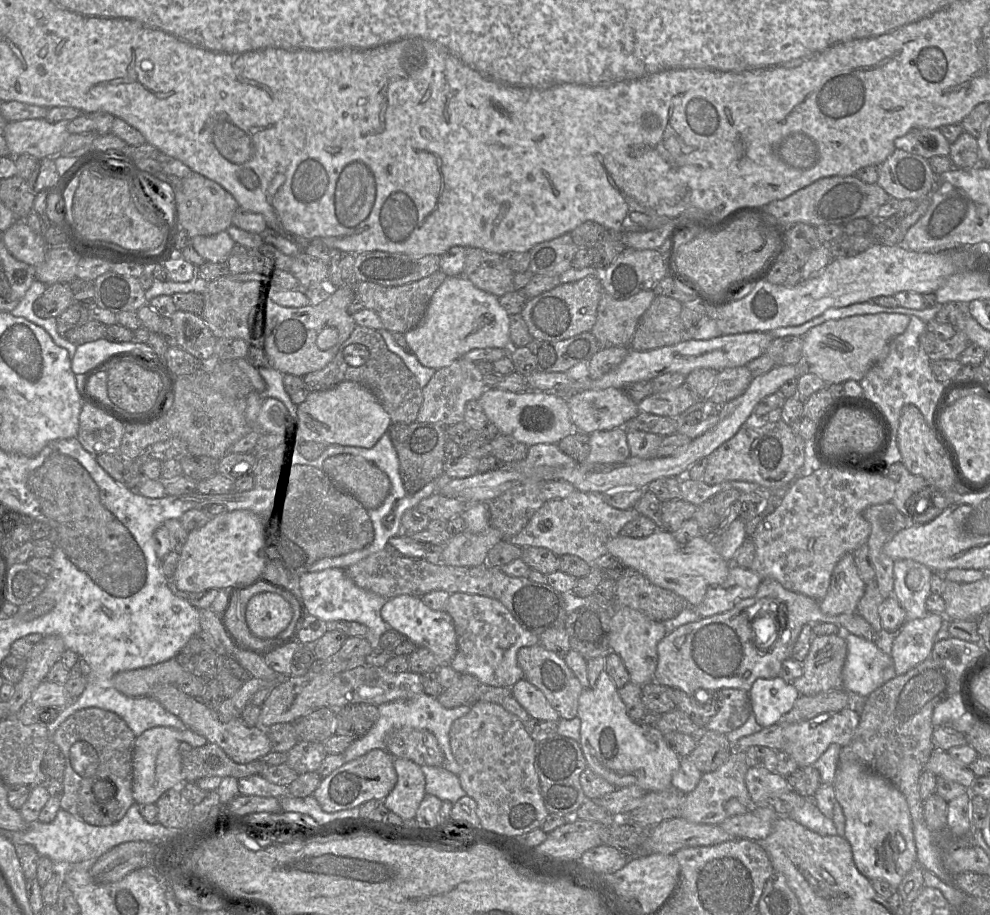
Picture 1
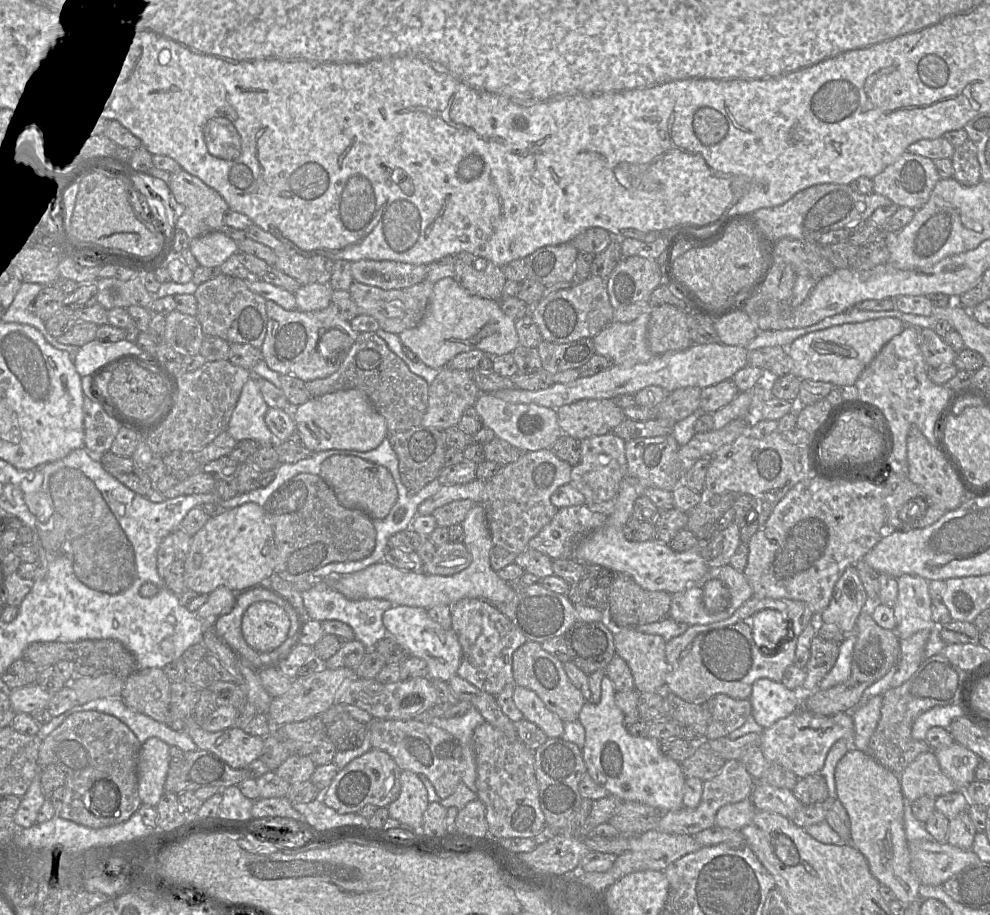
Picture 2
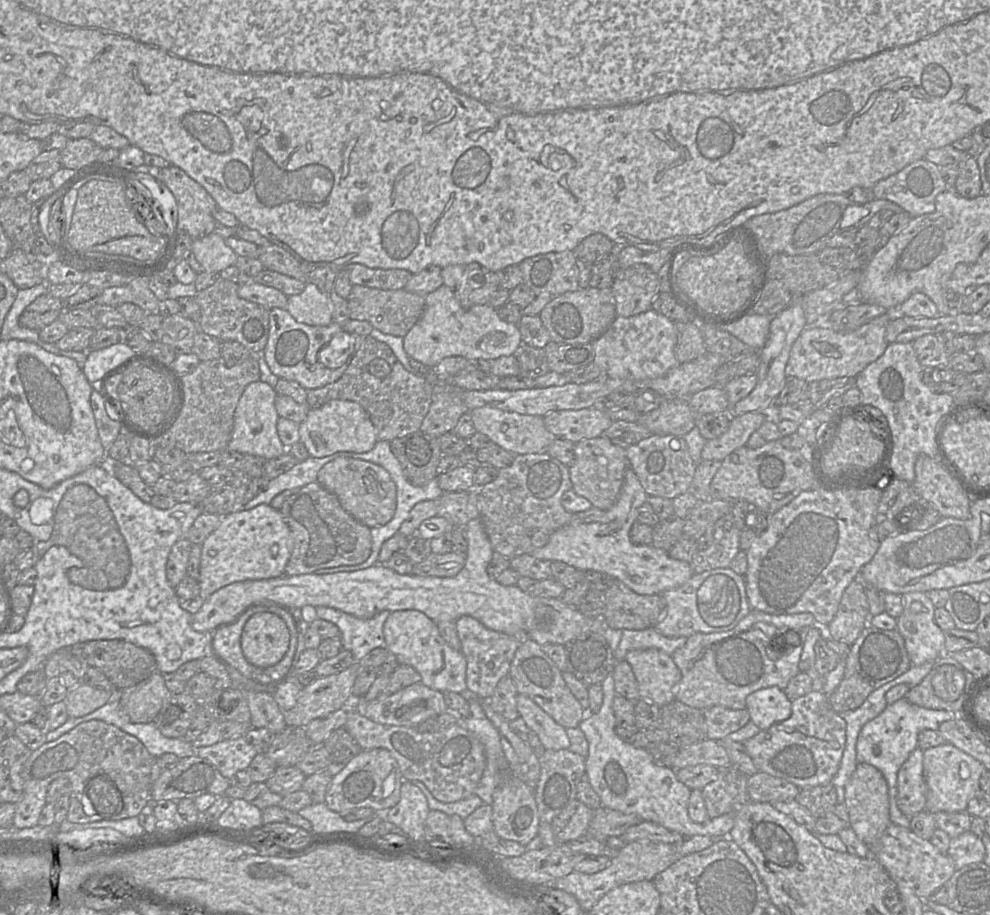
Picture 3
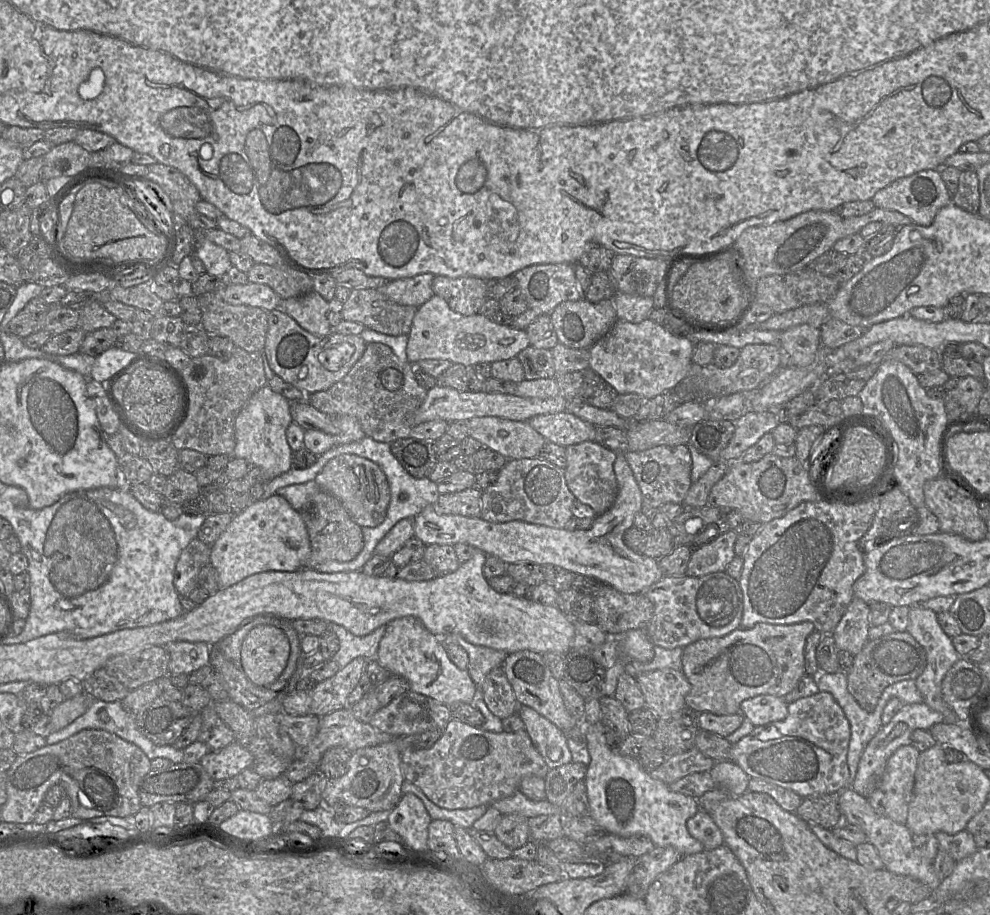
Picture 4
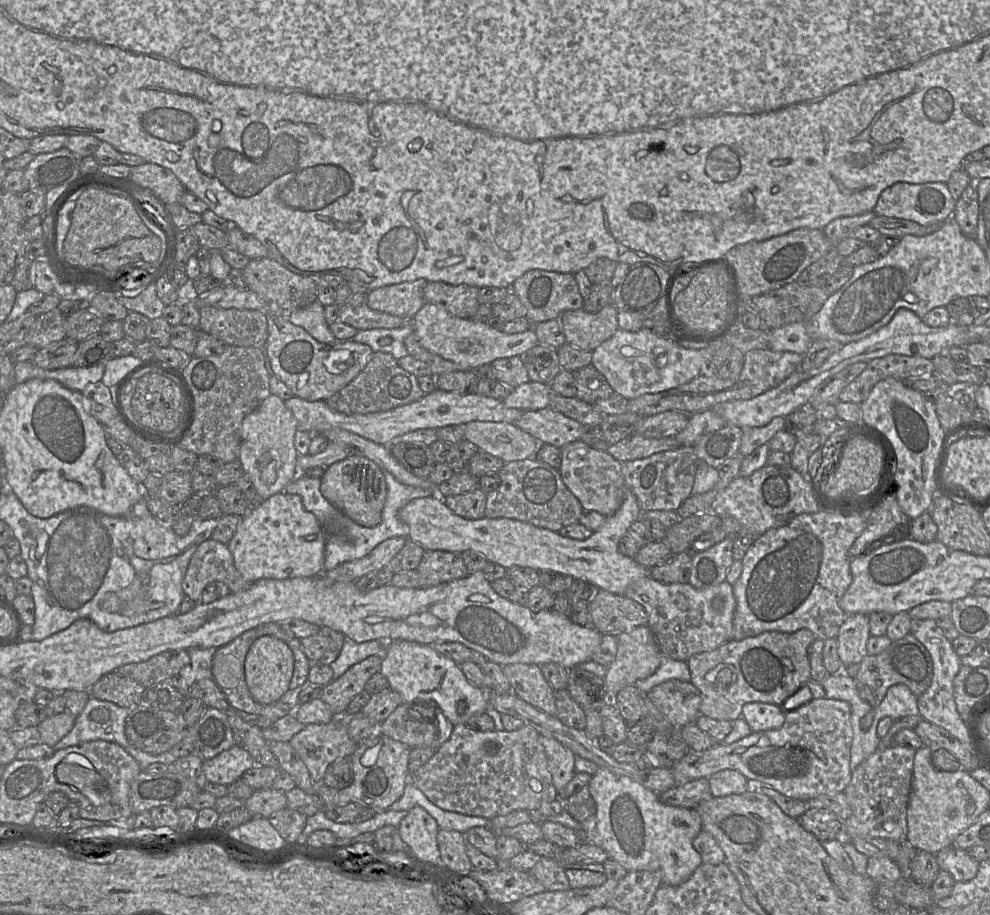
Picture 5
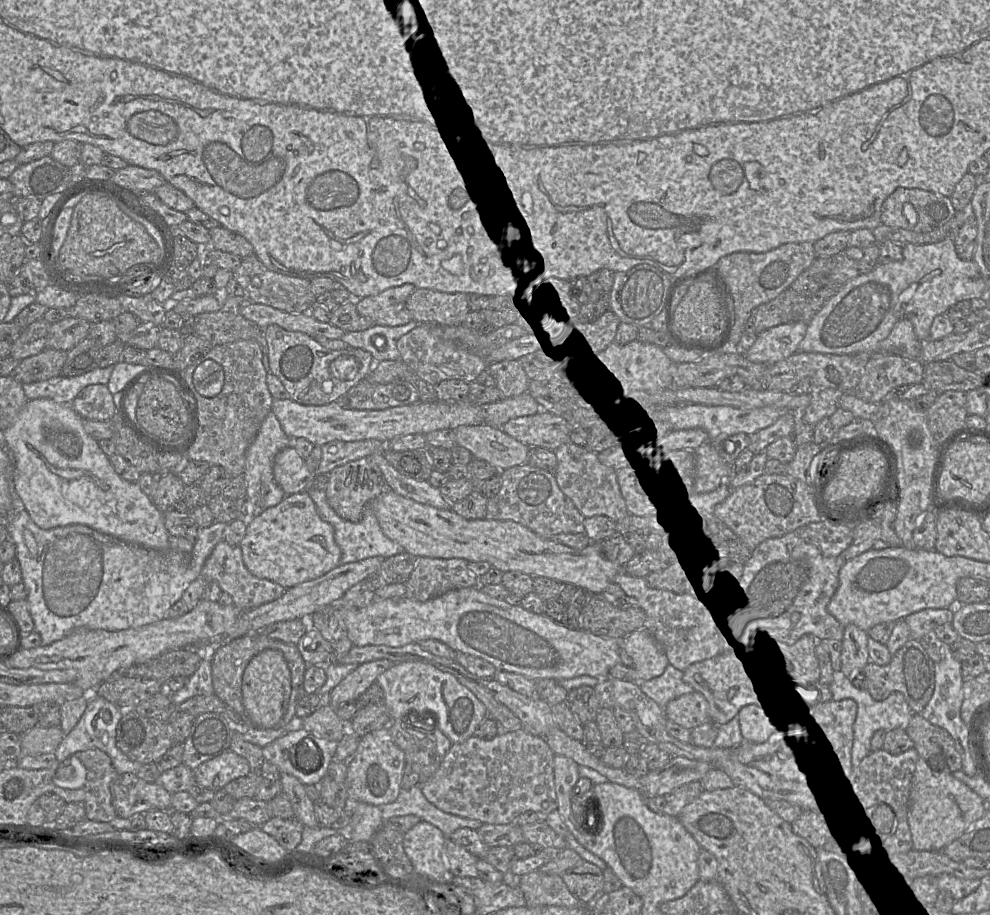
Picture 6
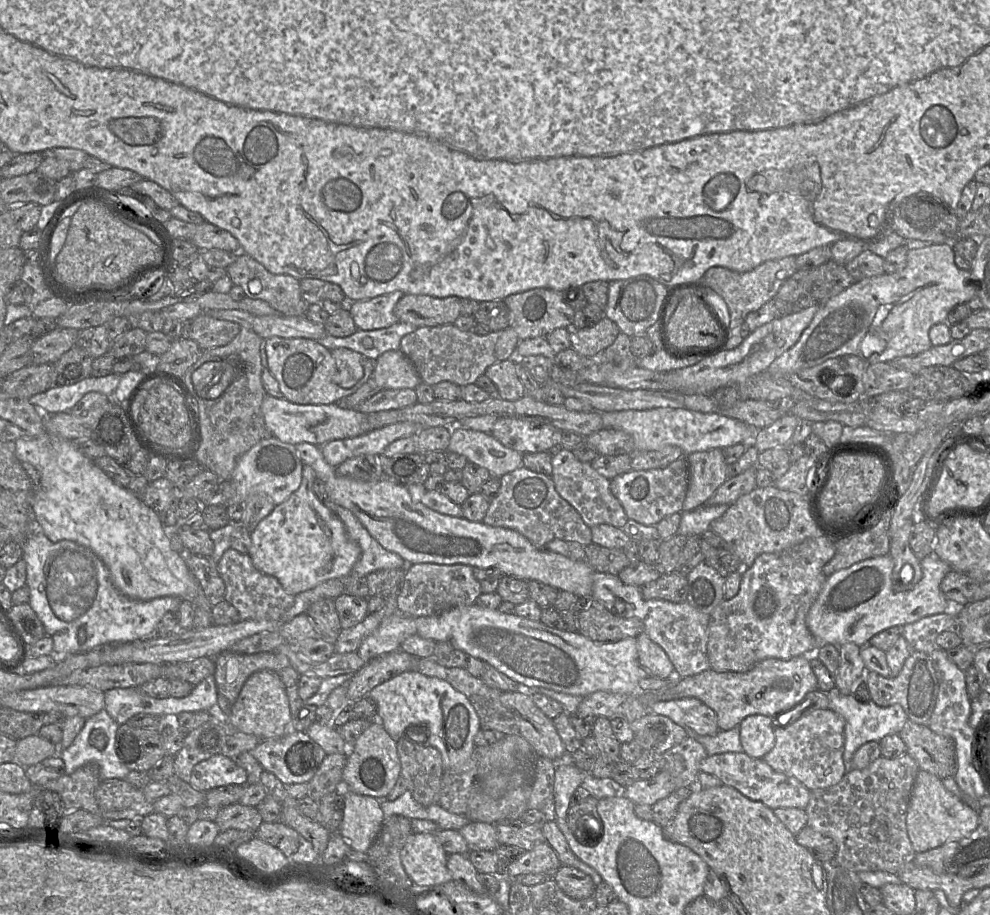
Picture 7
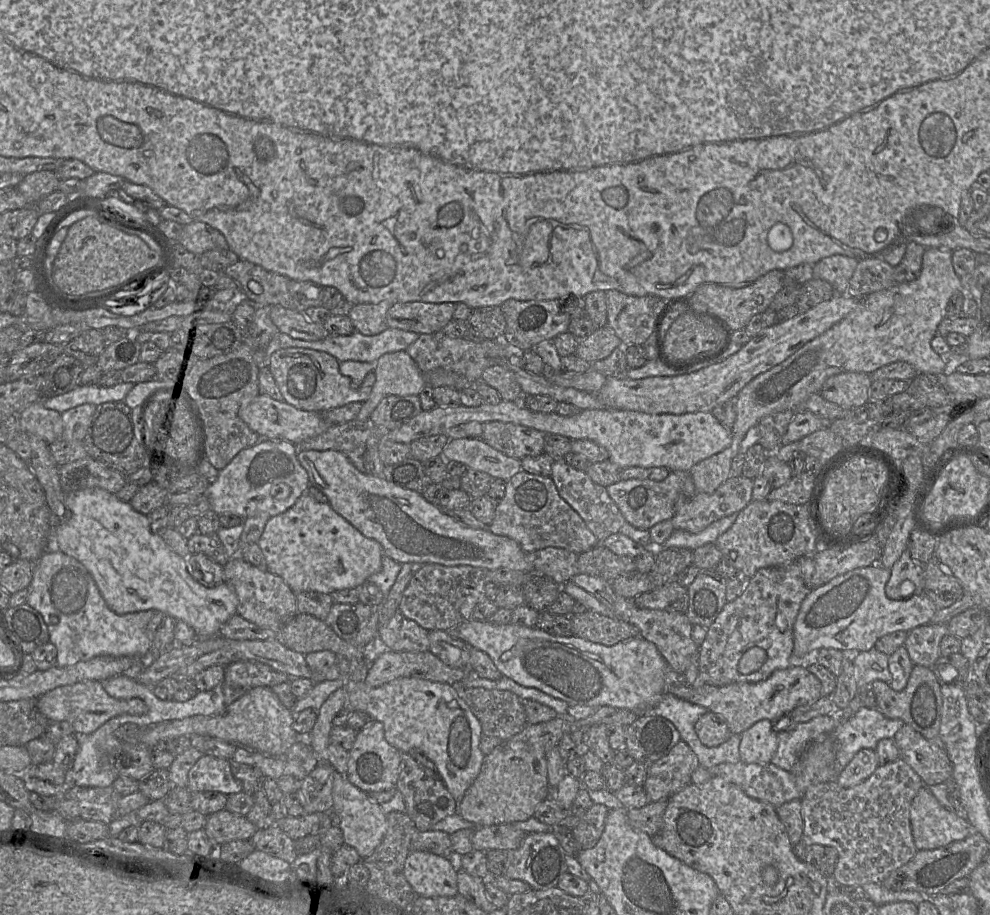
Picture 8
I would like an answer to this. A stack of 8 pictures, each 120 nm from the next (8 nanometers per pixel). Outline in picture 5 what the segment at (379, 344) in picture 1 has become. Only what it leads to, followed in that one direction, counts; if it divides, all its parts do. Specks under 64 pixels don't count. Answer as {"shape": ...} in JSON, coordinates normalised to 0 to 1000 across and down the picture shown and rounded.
{"shape":[[[377,385],[369,402],[348,423],[328,439],[337,449],[349,452],[372,452],[392,449],[424,437],[429,430],[419,410],[406,403],[393,386]]]}

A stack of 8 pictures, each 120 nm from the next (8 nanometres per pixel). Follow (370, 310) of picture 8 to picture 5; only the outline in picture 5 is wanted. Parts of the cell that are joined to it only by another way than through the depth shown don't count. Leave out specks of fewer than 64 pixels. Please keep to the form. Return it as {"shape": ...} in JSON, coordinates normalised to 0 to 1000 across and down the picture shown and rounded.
{"shape":[[[429,305],[410,307],[381,315],[371,320],[372,334],[384,341],[416,349],[429,332],[427,315]]]}

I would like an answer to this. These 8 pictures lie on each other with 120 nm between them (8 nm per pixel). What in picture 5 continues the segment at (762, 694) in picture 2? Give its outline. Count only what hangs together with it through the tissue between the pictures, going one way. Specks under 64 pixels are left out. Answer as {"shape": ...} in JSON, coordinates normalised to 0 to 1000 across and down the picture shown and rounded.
{"shape":[[[761,767],[751,772],[748,784],[753,786],[760,800],[769,800],[790,795],[793,780],[789,772]]]}

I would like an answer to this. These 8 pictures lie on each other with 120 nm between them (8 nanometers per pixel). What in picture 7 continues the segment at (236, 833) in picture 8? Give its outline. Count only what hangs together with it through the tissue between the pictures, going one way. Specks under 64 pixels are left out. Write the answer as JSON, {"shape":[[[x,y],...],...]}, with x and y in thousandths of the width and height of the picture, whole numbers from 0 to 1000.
{"shape":[[[237,878],[223,883],[217,899],[222,908],[240,906],[259,909],[266,895],[259,882]]]}

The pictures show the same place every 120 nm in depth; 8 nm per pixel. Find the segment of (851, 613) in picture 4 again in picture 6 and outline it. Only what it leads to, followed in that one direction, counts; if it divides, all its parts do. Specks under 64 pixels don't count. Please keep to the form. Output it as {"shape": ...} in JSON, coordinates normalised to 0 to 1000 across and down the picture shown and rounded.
{"shape":[[[862,682],[853,685],[848,715],[848,732],[853,739],[858,741],[878,725],[877,697],[875,690]]]}

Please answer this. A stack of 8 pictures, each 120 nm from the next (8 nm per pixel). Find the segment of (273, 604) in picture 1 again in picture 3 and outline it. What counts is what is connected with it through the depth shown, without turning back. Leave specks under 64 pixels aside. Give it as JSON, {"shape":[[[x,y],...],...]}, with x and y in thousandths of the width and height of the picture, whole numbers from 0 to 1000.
{"shape":[[[274,669],[256,671],[248,680],[243,707],[248,721],[263,730],[281,725],[290,714],[293,690],[288,679]]]}

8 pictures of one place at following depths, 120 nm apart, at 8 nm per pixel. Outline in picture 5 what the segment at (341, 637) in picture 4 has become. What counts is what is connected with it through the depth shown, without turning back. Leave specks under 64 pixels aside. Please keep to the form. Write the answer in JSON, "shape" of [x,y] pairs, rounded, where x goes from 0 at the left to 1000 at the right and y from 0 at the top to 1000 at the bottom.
{"shape":[[[351,696],[340,720],[332,728],[336,733],[336,743],[342,741],[355,728],[365,723],[373,717],[386,716],[390,702],[387,699],[375,699],[361,703]]]}

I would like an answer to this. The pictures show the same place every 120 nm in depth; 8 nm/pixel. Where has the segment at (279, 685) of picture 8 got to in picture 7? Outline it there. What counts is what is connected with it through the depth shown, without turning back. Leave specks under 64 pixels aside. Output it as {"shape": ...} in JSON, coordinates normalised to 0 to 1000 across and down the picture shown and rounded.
{"shape":[[[231,710],[225,711],[216,718],[217,736],[216,741],[219,752],[219,773],[218,778],[224,781],[224,785],[229,787],[233,775],[240,764],[242,755],[248,743],[258,734],[264,732],[273,732],[279,736],[289,751],[289,758],[292,765],[292,774],[294,780],[307,769],[306,765],[301,758],[301,743],[303,737],[294,728],[292,721],[281,714],[277,713],[264,713],[259,715],[242,715],[236,714]]]}

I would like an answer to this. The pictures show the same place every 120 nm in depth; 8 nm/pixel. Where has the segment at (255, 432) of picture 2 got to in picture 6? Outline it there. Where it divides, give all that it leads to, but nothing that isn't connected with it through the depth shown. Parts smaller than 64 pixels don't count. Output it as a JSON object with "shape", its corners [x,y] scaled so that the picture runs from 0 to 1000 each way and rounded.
{"shape":[[[273,449],[248,495],[245,520],[249,528],[248,540],[254,548],[254,565],[261,564],[269,556],[282,551],[289,542],[285,533],[277,525],[276,507],[278,498],[290,487],[295,486],[295,484],[296,481],[288,474],[280,456]]]}

